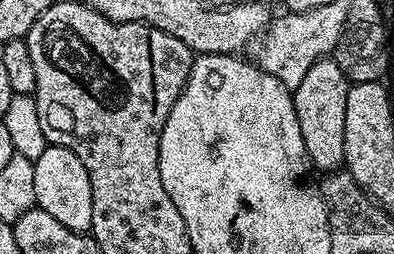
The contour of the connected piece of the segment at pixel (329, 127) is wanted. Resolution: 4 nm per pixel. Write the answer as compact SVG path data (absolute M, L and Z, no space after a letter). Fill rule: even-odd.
M332 59L317 61L303 75L303 83L292 90L299 131L303 131L303 147L309 164L322 174L340 170L345 164L345 124L347 123L347 91L351 82L339 71Z

